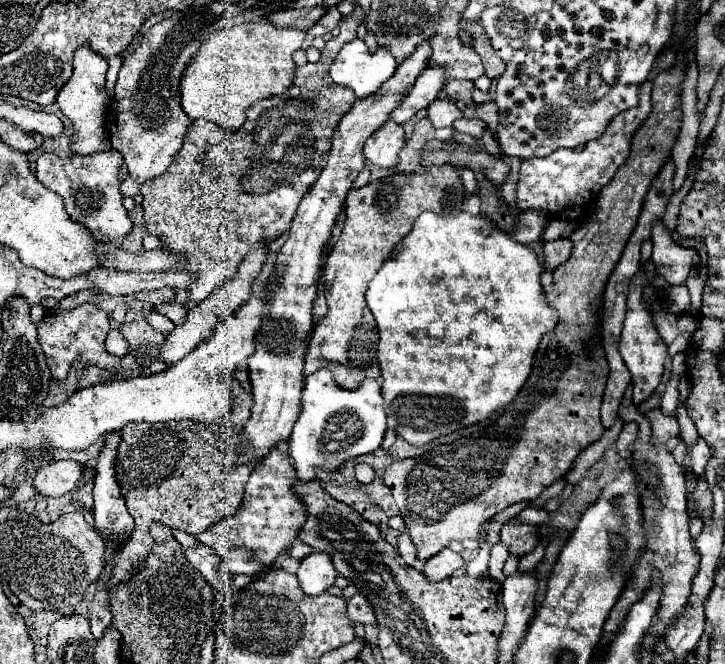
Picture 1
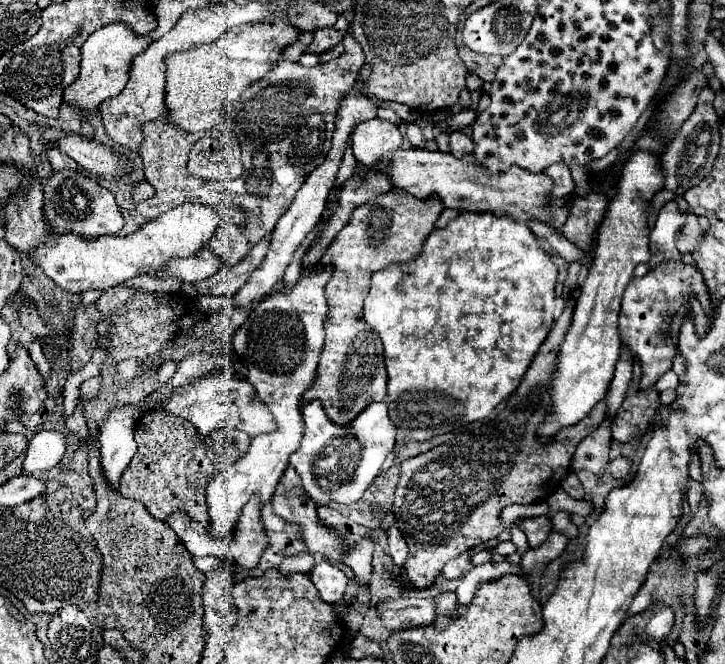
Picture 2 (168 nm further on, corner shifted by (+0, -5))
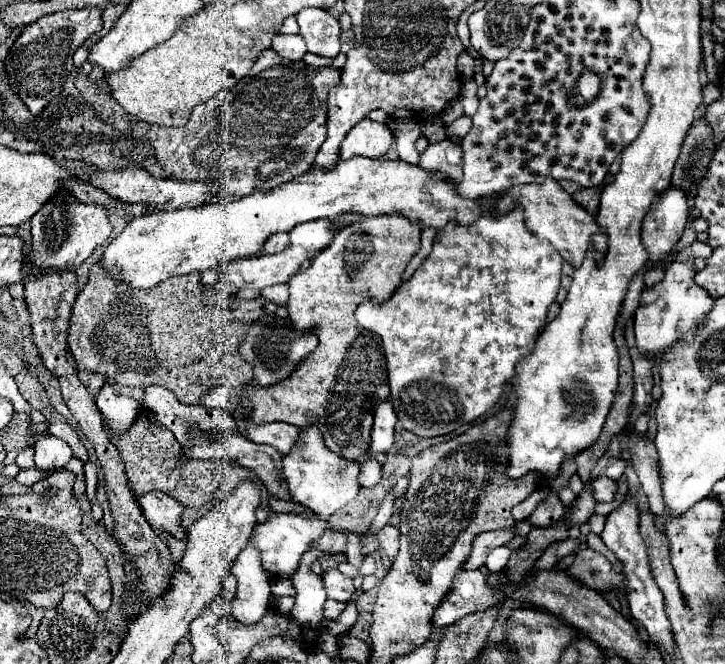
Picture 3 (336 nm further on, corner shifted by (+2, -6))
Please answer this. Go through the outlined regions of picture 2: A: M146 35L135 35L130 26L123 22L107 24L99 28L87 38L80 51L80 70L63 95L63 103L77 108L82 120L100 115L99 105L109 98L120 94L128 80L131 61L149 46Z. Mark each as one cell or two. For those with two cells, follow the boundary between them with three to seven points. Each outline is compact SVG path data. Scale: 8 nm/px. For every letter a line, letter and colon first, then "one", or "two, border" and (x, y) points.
A: one

